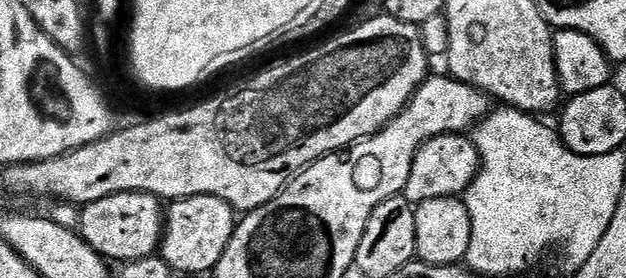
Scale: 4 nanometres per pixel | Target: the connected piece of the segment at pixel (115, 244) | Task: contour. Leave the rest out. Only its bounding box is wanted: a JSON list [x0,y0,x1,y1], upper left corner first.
[76,192,164,262]

